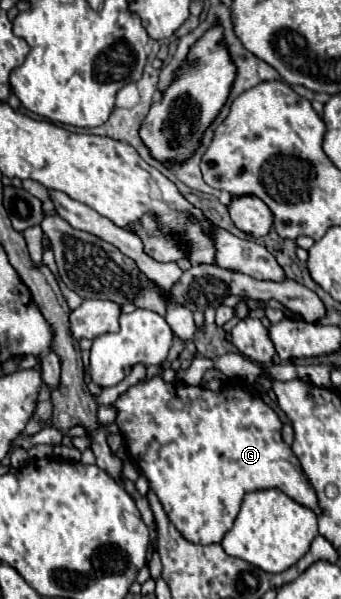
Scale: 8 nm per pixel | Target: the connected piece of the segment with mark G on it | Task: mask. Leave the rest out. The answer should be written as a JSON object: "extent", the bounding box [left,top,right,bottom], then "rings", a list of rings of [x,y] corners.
{"extent":[115,376,323,542],"rings":[[[155,376],[149,382],[139,382],[137,386],[129,388],[123,396],[119,396],[115,406],[119,410],[115,422],[131,458],[149,478],[151,490],[161,498],[169,520],[191,542],[221,542],[223,534],[229,530],[229,526],[233,526],[245,494],[253,490],[277,488],[315,514],[323,512],[315,490],[301,470],[299,460],[281,438],[281,422],[277,414],[247,388],[237,386],[235,380],[227,380],[219,392],[211,392],[203,386],[165,384],[161,376]]]}

